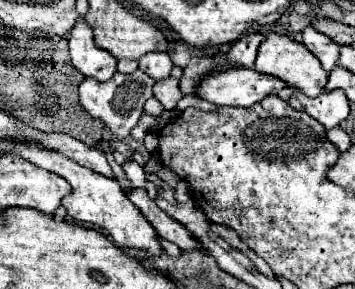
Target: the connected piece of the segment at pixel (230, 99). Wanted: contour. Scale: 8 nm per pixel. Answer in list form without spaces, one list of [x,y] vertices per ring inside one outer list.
[[[238,67],[204,77],[198,87],[198,95],[222,107],[250,107],[284,87],[286,83],[282,79],[274,79],[272,75],[264,75],[254,69]]]

